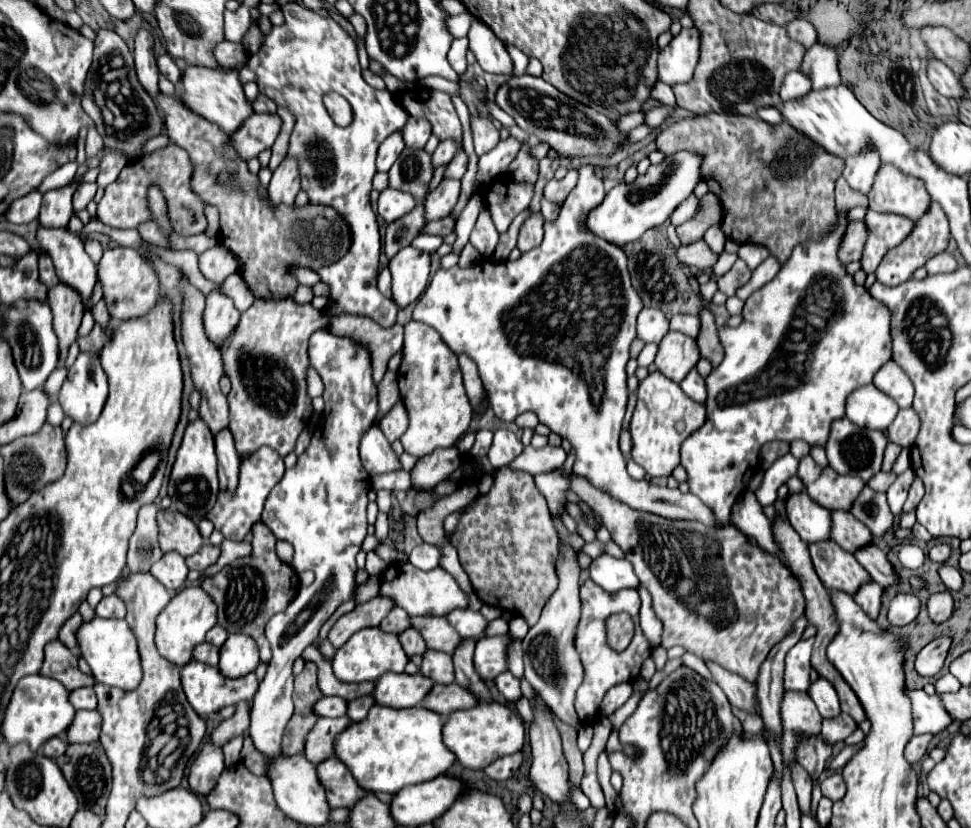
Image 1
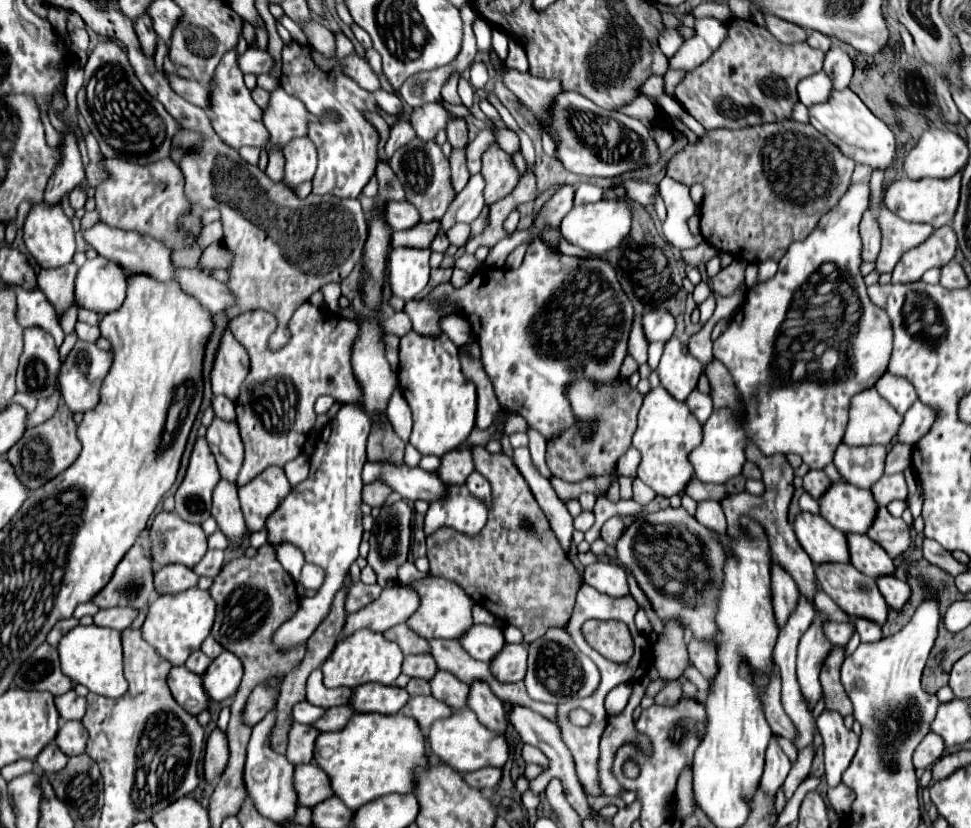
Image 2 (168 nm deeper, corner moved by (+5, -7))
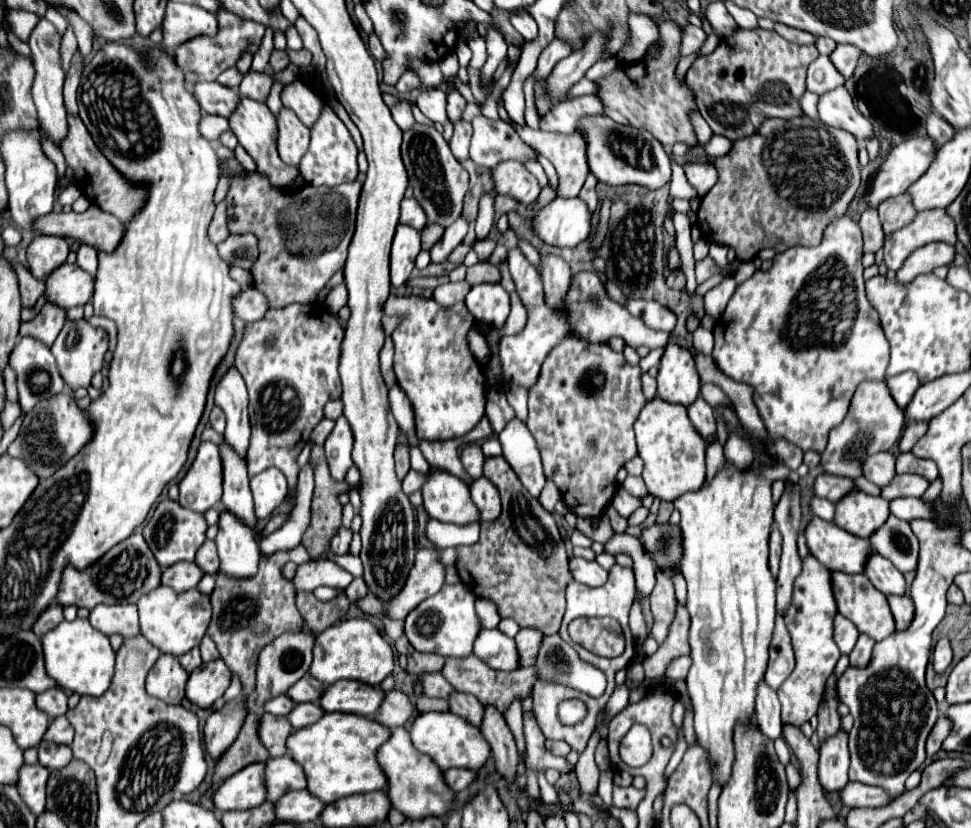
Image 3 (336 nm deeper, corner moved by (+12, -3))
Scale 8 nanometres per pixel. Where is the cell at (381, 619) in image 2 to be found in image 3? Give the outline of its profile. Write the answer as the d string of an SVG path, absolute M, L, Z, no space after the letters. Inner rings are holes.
M419 550L415 564L395 600L385 600L385 614L393 620L405 620L405 616L425 598L437 594L443 586L443 566L437 562L435 550Z

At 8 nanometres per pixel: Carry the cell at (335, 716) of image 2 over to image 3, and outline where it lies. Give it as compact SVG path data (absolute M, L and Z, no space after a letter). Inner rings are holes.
M303 702L303 704L297 704L287 718L289 718L291 726L295 730L299 730L299 728L315 724L315 720L319 720L323 714L325 714L325 710L321 708L319 702Z

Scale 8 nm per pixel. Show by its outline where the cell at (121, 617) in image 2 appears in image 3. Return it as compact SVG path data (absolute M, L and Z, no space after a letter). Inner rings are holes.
M99 604L91 610L89 622L95 630L107 636L121 634L123 638L129 638L139 634L137 606L131 606L131 604L117 604L117 606Z

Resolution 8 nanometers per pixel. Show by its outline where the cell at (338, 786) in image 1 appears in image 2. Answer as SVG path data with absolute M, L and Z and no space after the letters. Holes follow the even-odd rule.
M314 762L294 766L294 790L298 806L308 808L310 804L318 804L318 800L326 800L326 796L332 796L328 776L318 770Z

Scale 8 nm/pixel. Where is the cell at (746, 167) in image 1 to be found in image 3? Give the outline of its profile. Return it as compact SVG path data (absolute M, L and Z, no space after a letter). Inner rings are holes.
M797 116L791 120L767 118L755 136L745 136L733 142L729 154L715 158L715 168L719 172L717 184L701 198L697 210L697 226L705 242L715 242L735 250L737 260L749 262L763 248L773 248L783 252L795 244L817 246L823 236L823 228L847 212L853 200L861 170L857 162L857 140L845 130L829 128L821 120L807 116Z

